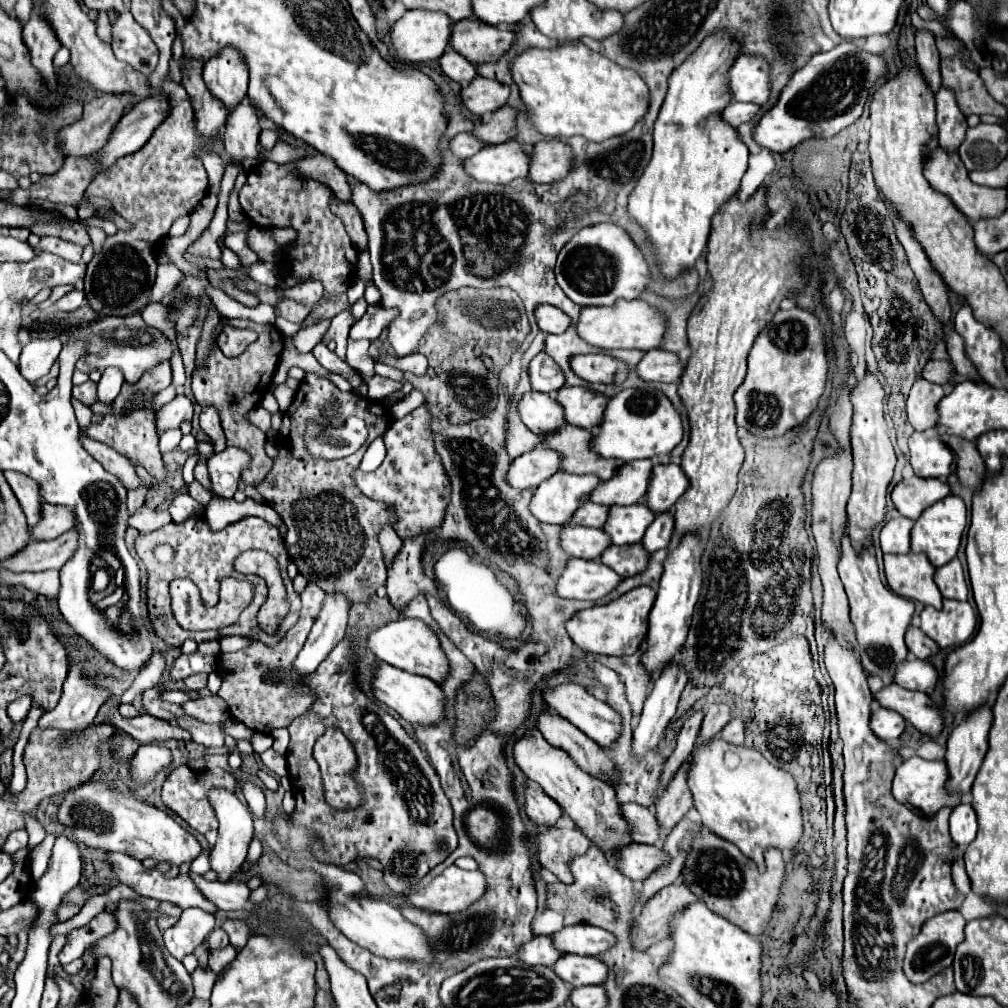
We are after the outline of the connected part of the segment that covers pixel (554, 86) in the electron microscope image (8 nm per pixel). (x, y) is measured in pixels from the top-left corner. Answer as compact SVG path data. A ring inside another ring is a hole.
M564 41L554 49L528 47L510 63L510 73L518 85L520 99L526 105L528 121L548 137L582 135L588 141L606 141L608 137L628 133L648 109L648 87L632 69L624 69L604 55L588 49L582 41Z

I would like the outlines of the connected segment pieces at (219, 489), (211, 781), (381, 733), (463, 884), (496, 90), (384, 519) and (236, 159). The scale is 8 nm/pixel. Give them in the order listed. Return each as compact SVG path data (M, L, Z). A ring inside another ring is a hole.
M226 447L220 453L214 453L206 465L210 473L210 483L212 483L212 493L218 497L232 497L238 489L240 473L248 465L250 457L242 449L236 447Z
M180 765L176 769L172 769L172 773L168 775L168 779L164 781L162 787L162 801L166 803L168 809L172 809L174 813L178 813L192 829L196 829L198 833L206 833L210 829L218 829L218 819L212 811L212 807L206 801L206 793L212 787L226 787L226 789L236 789L236 777L224 769L204 769L204 771L192 771L186 765Z
M348 639L340 641L332 649L328 659L320 663L316 673L310 673L304 679L304 685L310 689L310 693L314 693L316 701L312 703L312 707L306 713L296 717L288 725L290 745L288 745L288 753L286 753L286 763L288 763L290 779L294 779L292 793L296 799L296 811L292 813L292 817L296 823L312 827L312 829L316 829L316 833L320 833L322 843L324 843L324 851L322 849L318 851L320 859L334 861L336 865L346 865L354 857L376 857L384 867L386 885L392 891L406 893L412 887L412 877L414 877L414 881L422 879L432 867L442 863L458 847L458 837L456 837L456 831L452 825L454 811L452 811L452 805L448 803L448 797L440 785L436 771L428 763L426 755L422 753L422 749L414 741L414 737L408 735L404 731L404 727L392 715L388 715L382 707L378 707L378 703L370 703L370 699L358 687L354 687L356 683L354 683L354 669L350 665L350 653L352 653L350 641ZM328 727L340 729L350 739L350 743L356 747L358 765L352 771L352 777L356 779L356 785L364 787L364 803L356 809L346 809L346 811L332 809L324 799L322 775L320 775L318 763L312 755L312 747L314 747L316 739L320 735L324 735L324 731Z
M450 865L448 869L444 869L442 875L434 877L426 887L418 889L416 893L410 893L406 899L410 901L410 905L420 909L430 909L436 913L458 913L466 911L478 897L482 897L484 891L486 891L486 879L480 871L464 871L458 869L456 865Z
M476 77L466 89L460 91L460 99L464 107L478 117L506 105L508 95L510 95L508 85L502 85L494 79L484 79L484 77ZM500 95L502 95L502 101L500 101Z
M306 375L294 395L292 405L282 417L282 427L276 441L278 457L274 459L268 477L256 483L256 491L262 495L264 503L272 505L286 525L284 545L290 561L296 563L298 573L302 573L308 583L322 587L326 593L344 593L352 605L360 601L366 603L376 595L380 585L386 585L386 563L378 535L382 527L392 527L396 523L396 515L392 505L364 497L350 475L360 465L370 441L382 437L390 423L392 413L386 405L374 403L372 399L352 391L344 393L328 379ZM332 401L338 403L336 415L344 415L344 419L350 415L364 419L368 427L368 441L350 457L336 461L314 459L304 449L304 423L306 419L318 419L320 411ZM364 579L368 581L368 587L362 587Z
M244 97L240 105L230 111L230 117L224 127L224 149L226 149L226 165L234 163L242 167L244 159L258 157L258 135L260 125L256 117L256 109L252 107L250 99Z

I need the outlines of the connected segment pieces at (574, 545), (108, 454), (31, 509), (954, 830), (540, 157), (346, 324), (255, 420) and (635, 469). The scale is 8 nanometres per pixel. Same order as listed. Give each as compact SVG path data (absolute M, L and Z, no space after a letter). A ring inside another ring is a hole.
M564 525L560 533L560 545L570 557L598 559L602 551L610 545L610 539L602 529L584 529L584 527Z
M80 435L80 443L82 443L82 447L96 459L96 461L100 461L102 463L102 467L106 469L106 471L110 471L112 475L116 475L122 483L124 483L124 487L126 489L136 489L142 481L136 477L136 471L134 471L134 465L126 459L126 457L122 457L120 453L116 453L114 449L110 449L108 445L104 445L104 443L98 443L98 441L92 441L92 439L88 439L88 435Z
M4 471L4 477L10 483L16 499L20 501L20 505L26 513L28 525L32 527L38 521L36 517L40 515L40 503L42 503L42 497L38 493L38 485L32 479L28 479L28 477L24 477L22 473L16 473L16 471Z
M968 803L956 805L950 815L952 841L958 847L966 847L976 837L976 829L978 829L978 823L976 823L976 813L974 813L972 805L968 805Z
M538 141L530 153L528 179L534 183L552 183L562 179L572 167L572 149L562 141Z
M342 311L340 315L336 315L332 319L328 331L324 333L324 337L320 341L324 345L328 345L328 341L334 340L337 345L335 353L344 361L346 361L347 339L350 327L352 327L352 315L350 315L350 311Z
M260 405L248 413L248 419L250 419L252 425L256 425L262 431L270 429L270 413L264 407L260 407Z
M640 459L628 463L630 471L626 475L614 475L608 481L602 481L592 493L590 501L600 505L632 505L638 503L648 487L652 473L652 461Z

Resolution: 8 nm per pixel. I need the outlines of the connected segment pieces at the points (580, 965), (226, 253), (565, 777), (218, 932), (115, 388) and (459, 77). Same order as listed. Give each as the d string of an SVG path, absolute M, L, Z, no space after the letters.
M562 955L552 971L570 987L580 985L600 985L606 979L606 965L598 957L580 957L580 955Z
M222 247L222 257L221 262L225 267L229 267L229 269L236 270L240 267L240 260L238 256L227 247Z
M528 729L522 741L514 743L512 755L516 765L524 771L524 775L536 781L564 809L564 813L582 829L582 833L604 849L604 853L608 851L612 853L614 849L620 849L622 845L630 843L628 823L620 815L620 805L616 801L614 789L608 783L592 777L590 773L584 773L568 757L568 753L550 745L538 729Z
M214 929L208 935L208 947L210 949L220 949L220 947L226 947L226 945L228 945L228 935L222 929Z
M108 367L102 373L102 379L98 383L98 401L104 403L104 405L110 405L118 397L122 383L124 383L122 373L118 369L114 369L114 367Z
M448 47L444 51L444 55L440 57L440 67L444 71L446 77L450 77L452 81L460 83L462 87L468 85L474 75L476 75L476 69L472 63L468 63L468 59L464 59L460 53L456 53L452 47Z

